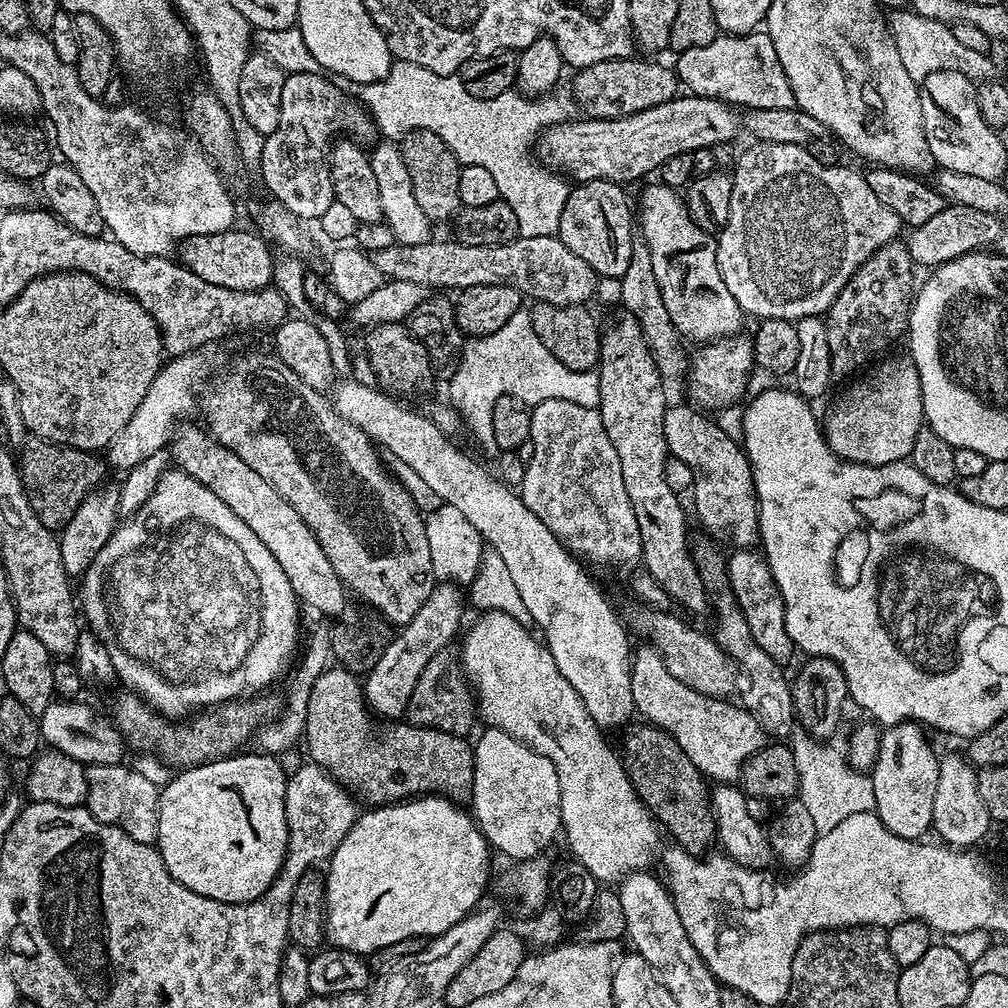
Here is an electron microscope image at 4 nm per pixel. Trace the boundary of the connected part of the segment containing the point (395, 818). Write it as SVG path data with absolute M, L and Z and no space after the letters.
M429 794L427 796L417 796L411 800L401 800L399 804L381 804L379 806L369 807L368 812L361 811L356 817L354 826L342 838L338 850L334 852L331 860L327 861L328 876L324 880L324 897L326 898L326 940L331 947L341 948L347 952L358 952L361 954L371 954L382 950L383 947L393 946L396 942L402 942L403 939L414 938L415 936L424 936L431 938L441 936L450 926L462 922L471 912L475 912L480 900L484 896L484 891L488 888L488 871L492 864L488 861L488 852L490 845L488 839L480 833L480 827L477 826L475 819L467 811L464 812L459 803L448 799L446 796Z

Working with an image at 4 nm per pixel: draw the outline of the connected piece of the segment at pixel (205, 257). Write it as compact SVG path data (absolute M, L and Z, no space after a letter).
M229 230L210 234L209 236L195 236L183 241L178 249L179 263L198 274L206 282L214 286L226 286L226 290L262 290L273 283L272 275L276 260L270 247L269 241L252 232L236 232Z

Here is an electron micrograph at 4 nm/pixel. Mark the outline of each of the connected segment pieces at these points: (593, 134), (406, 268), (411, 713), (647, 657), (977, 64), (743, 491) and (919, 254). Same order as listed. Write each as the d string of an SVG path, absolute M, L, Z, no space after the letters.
M677 94L670 102L662 106L652 106L638 114L630 114L613 120L593 120L591 118L573 118L562 124L554 124L545 129L538 138L538 156L547 167L571 178L576 182L585 180L609 180L621 186L628 186L631 180L640 180L643 176L655 173L674 154L695 153L703 148L713 148L719 144L732 144L736 135L741 135L742 120L737 109L720 100L711 100L705 96Z
M521 236L502 246L466 246L455 238L431 238L421 245L391 244L386 250L371 253L372 262L389 280L414 282L427 290L469 288L487 284L508 284L517 288L521 297L541 304L570 306L589 303L597 295L598 277L574 250L554 236Z
M444 654L436 656L422 671L418 686L414 686L414 694L410 694L406 716L411 723L421 728L431 727L455 736L467 737L472 723L477 723L478 708L461 665L455 659L447 660L446 657Z
M651 646L643 647L636 648L631 653L630 674L635 711L640 716L642 714L641 717L645 721L670 733L702 776L710 780L712 778L711 781L715 783L735 783L748 758L767 743L768 735L763 724L752 712L741 705L738 707L725 699L709 698L686 686L666 670L666 662L658 649Z
M896 10L891 13L890 27L894 42L898 46L898 54L902 57L902 66L906 66L910 78L918 82L923 82L935 72L961 72L974 82L991 81L997 75L992 56L962 46L954 38L949 25L937 20L924 20L911 10Z
M673 403L664 411L664 437L671 459L681 460L686 462L686 466L690 466L694 493L696 492L696 512L700 515L700 524L709 532L705 533L717 545L729 544L729 549L732 550L752 548L760 539L760 507L756 501L754 478L748 456L739 443L726 436L725 431L711 415L705 414L691 403L683 403Z
M948 204L930 222L911 229L906 236L906 243L910 250L913 265L925 264L928 270L938 264L945 264L967 252L979 252L993 247L1002 227L1001 217L985 214L982 210L974 210L970 206Z

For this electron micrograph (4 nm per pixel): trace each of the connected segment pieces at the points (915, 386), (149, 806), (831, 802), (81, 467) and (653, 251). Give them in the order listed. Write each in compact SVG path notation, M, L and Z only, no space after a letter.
M910 358L888 360L878 365L869 376L863 376L849 383L853 384L833 402L828 417L823 417L824 437L828 439L830 450L855 464L882 466L899 460L907 461L914 450L914 438L918 438L918 430L926 424L922 406L922 382L916 364Z
M127 763L90 764L88 773L88 813L98 822L115 824L134 842L155 845L158 838L158 814L160 813L160 788L150 778L146 778L135 767Z
M807 730L793 731L790 747L794 754L794 766L798 766L800 791L798 799L806 806L814 821L817 833L834 830L842 818L859 812L871 812L876 807L871 775L865 774L848 763L847 755L835 748L834 743L816 739Z
M25 439L18 452L18 463L24 492L28 495L34 514L53 530L63 530L89 492L105 483L106 464L99 455L84 452L80 448L67 448L64 444L54 444L51 440Z
M653 182L640 196L638 232L649 247L658 289L679 335L688 342L711 342L737 335L745 315L726 290L726 282L722 282L716 265L716 240L692 221L685 197L677 189Z

